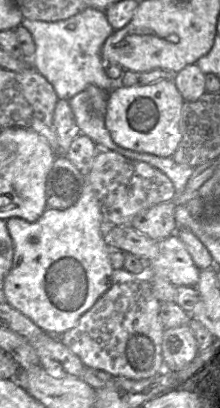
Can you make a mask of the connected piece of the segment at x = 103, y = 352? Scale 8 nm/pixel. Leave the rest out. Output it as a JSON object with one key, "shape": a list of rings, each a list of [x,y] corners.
{"shape":[[[124,268],[114,269],[110,288],[81,315],[77,324],[58,338],[83,363],[84,366],[105,371],[113,377],[141,380],[164,370],[162,337],[164,327],[159,318],[160,301],[154,296],[150,274],[136,275]]]}

